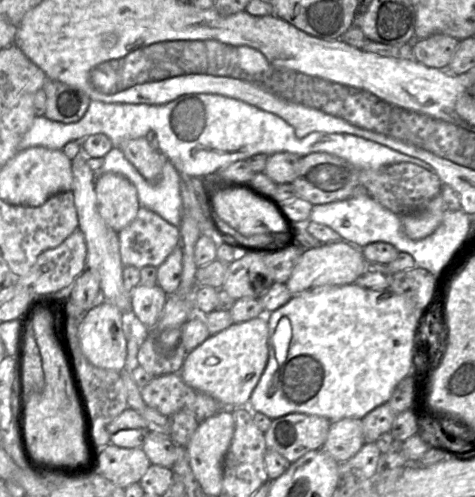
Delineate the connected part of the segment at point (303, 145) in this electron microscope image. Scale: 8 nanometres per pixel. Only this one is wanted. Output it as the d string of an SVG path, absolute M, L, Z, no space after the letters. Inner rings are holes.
M206 93L182 95L163 105L91 100L85 115L79 121L69 124L36 116L21 139L18 150L36 146L61 150L70 141L82 142L94 134L106 135L113 147L119 147L122 141L146 137L149 132L154 132L157 137L158 151L183 177L199 177L202 180L236 161L247 160L257 154L270 156L278 152L290 152L301 157L314 152L326 152L364 170L378 170L382 166L408 162L435 173L435 169L421 159L353 134L315 131L298 138L295 129L273 113L237 99Z

